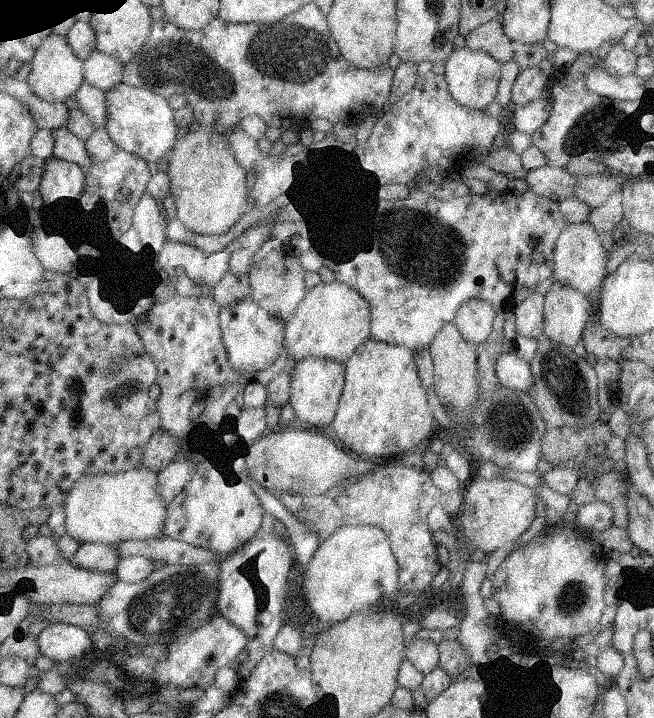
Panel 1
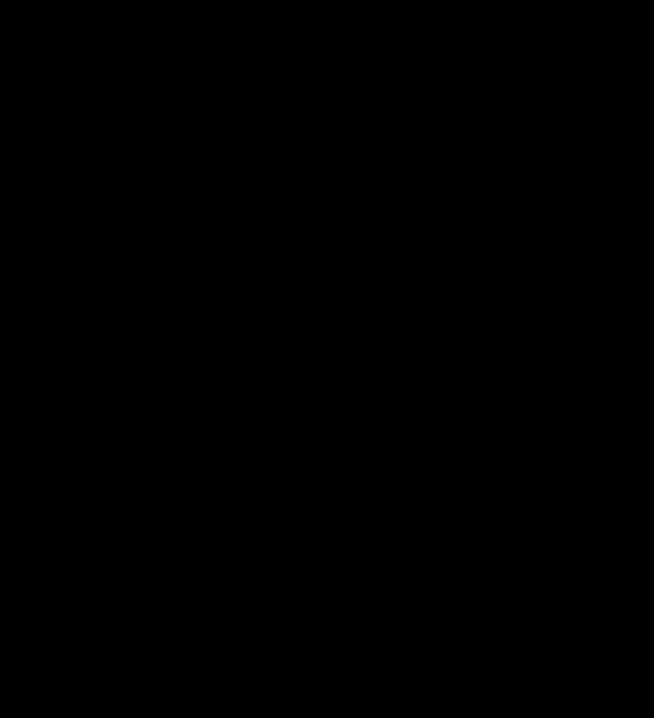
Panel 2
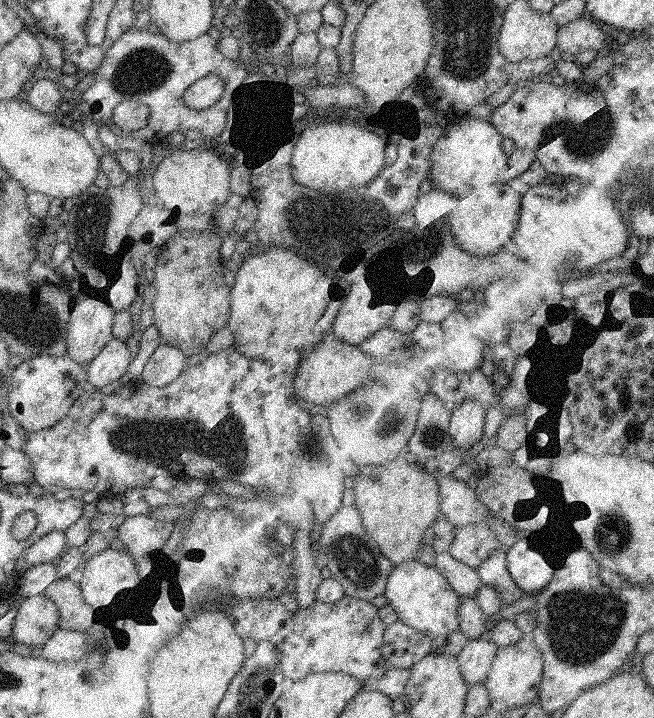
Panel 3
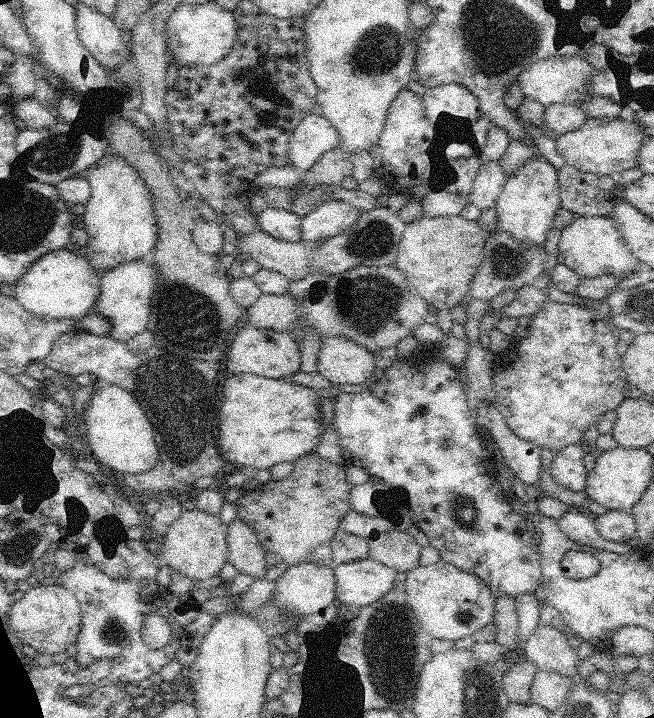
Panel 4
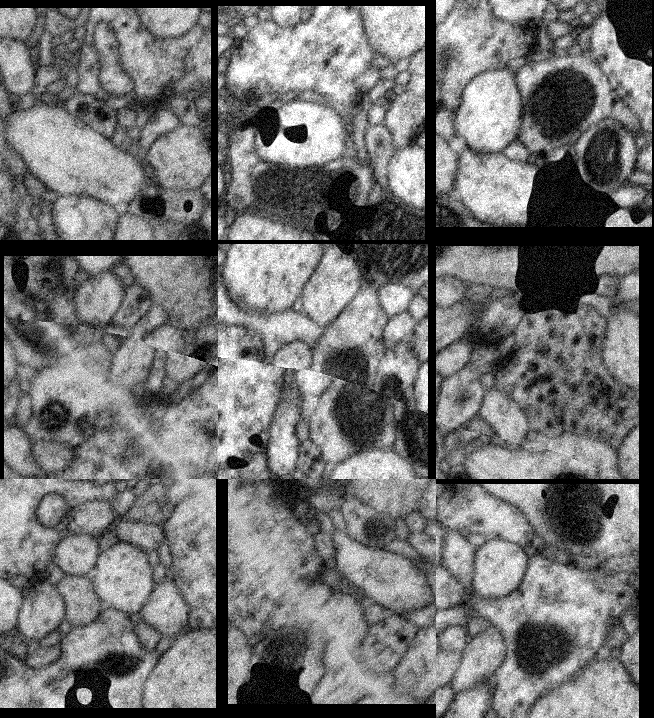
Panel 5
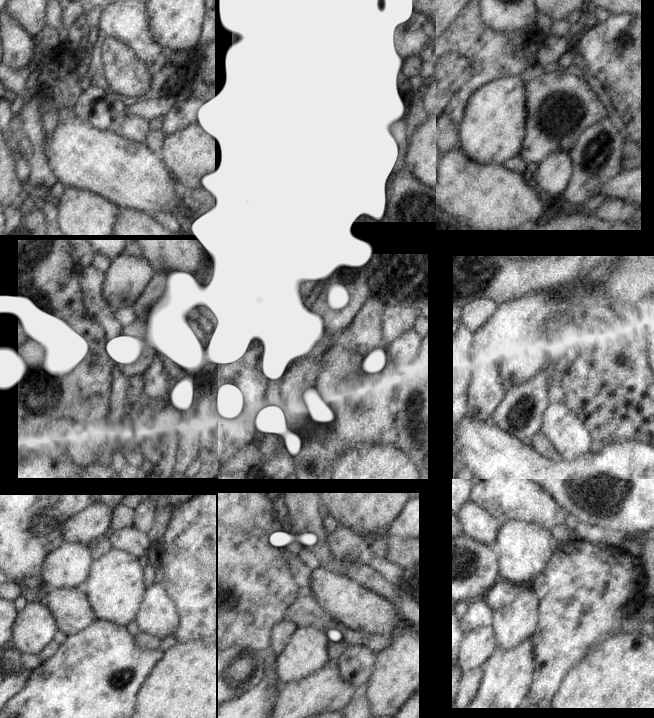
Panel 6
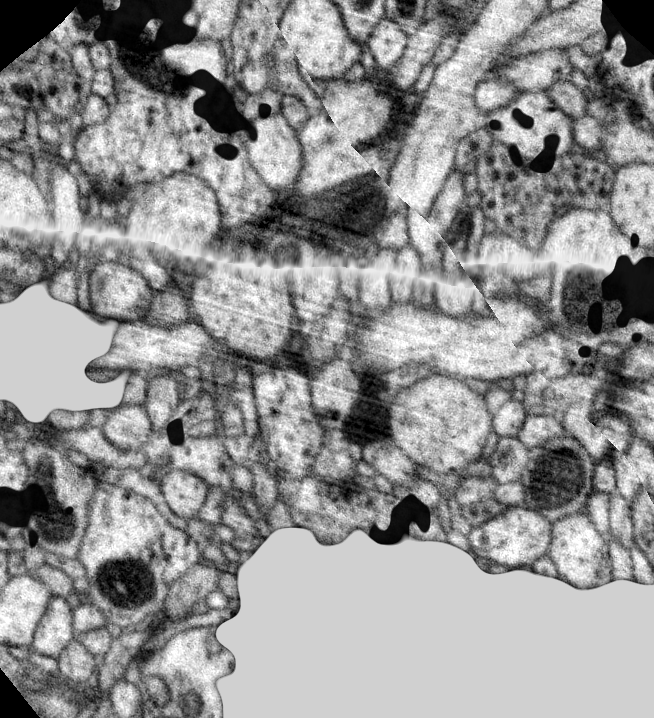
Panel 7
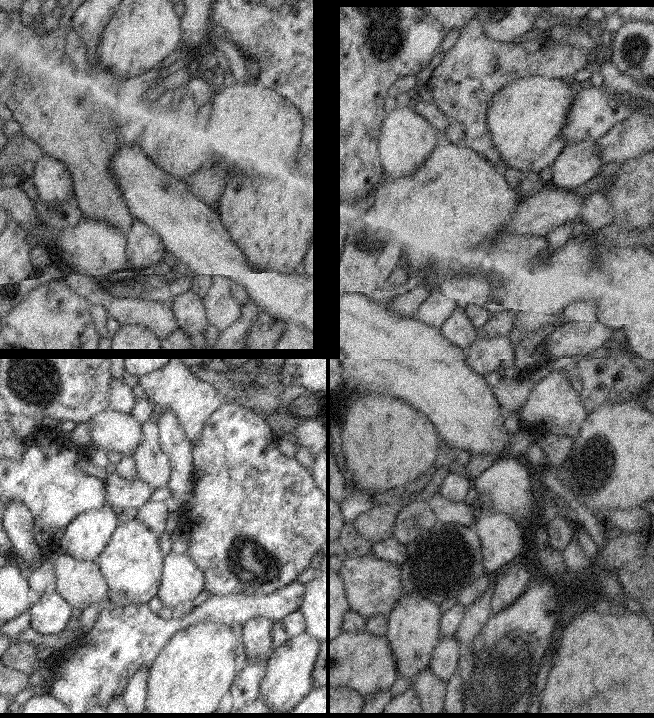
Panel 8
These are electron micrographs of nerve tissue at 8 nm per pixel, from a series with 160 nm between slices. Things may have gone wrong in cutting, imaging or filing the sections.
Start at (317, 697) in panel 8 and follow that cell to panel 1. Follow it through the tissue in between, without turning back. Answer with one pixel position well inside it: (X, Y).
(191, 0)

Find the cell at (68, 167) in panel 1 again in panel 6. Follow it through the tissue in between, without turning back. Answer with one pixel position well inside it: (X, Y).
(522, 548)

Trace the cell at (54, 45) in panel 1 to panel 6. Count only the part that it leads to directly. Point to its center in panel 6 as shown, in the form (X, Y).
(514, 623)

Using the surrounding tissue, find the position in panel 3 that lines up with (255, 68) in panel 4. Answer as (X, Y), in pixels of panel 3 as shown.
(640, 392)

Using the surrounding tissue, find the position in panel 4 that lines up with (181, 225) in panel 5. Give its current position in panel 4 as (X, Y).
(255, 521)

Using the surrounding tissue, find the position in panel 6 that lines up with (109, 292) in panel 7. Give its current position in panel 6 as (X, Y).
(179, 146)

